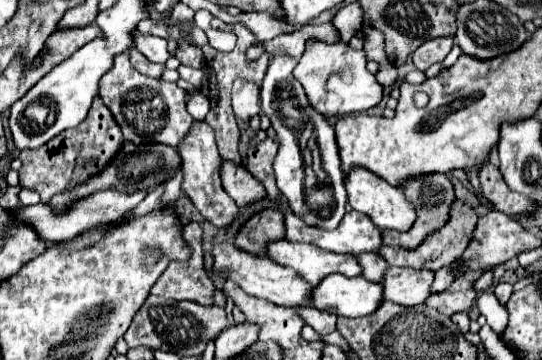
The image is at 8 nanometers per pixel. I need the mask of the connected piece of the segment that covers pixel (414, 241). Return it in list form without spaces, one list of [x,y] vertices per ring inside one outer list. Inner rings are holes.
[[[435,173],[435,175],[419,175],[419,179],[407,179],[405,183],[399,185],[399,189],[407,197],[407,201],[415,207],[417,219],[411,225],[411,231],[381,231],[383,243],[407,247],[407,249],[419,247],[419,243],[423,243],[423,239],[431,231],[439,231],[439,227],[443,227],[443,223],[447,223],[447,215],[451,215],[451,203],[455,201],[453,183],[445,173]]]

